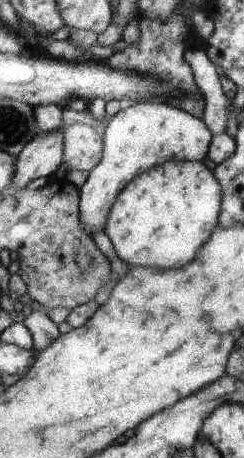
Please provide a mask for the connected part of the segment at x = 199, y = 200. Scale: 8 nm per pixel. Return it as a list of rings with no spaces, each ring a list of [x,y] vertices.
[[[171,160],[163,165],[135,176],[118,195],[111,208],[105,233],[111,239],[118,257],[131,267],[143,266],[157,269],[179,269],[197,257],[197,251],[213,235],[223,209],[222,183],[214,170],[203,160]]]

